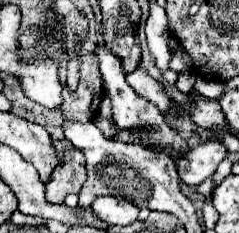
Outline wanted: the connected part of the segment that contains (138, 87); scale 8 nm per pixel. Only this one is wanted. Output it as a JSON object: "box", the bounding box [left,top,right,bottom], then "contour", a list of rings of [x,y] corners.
{"box":[127,67,169,111],"contour":[[[137,67],[135,71],[127,73],[127,83],[145,99],[151,99],[159,105],[161,111],[167,111],[169,109],[169,97],[165,95],[163,91],[163,85],[153,79],[143,67]]]}

